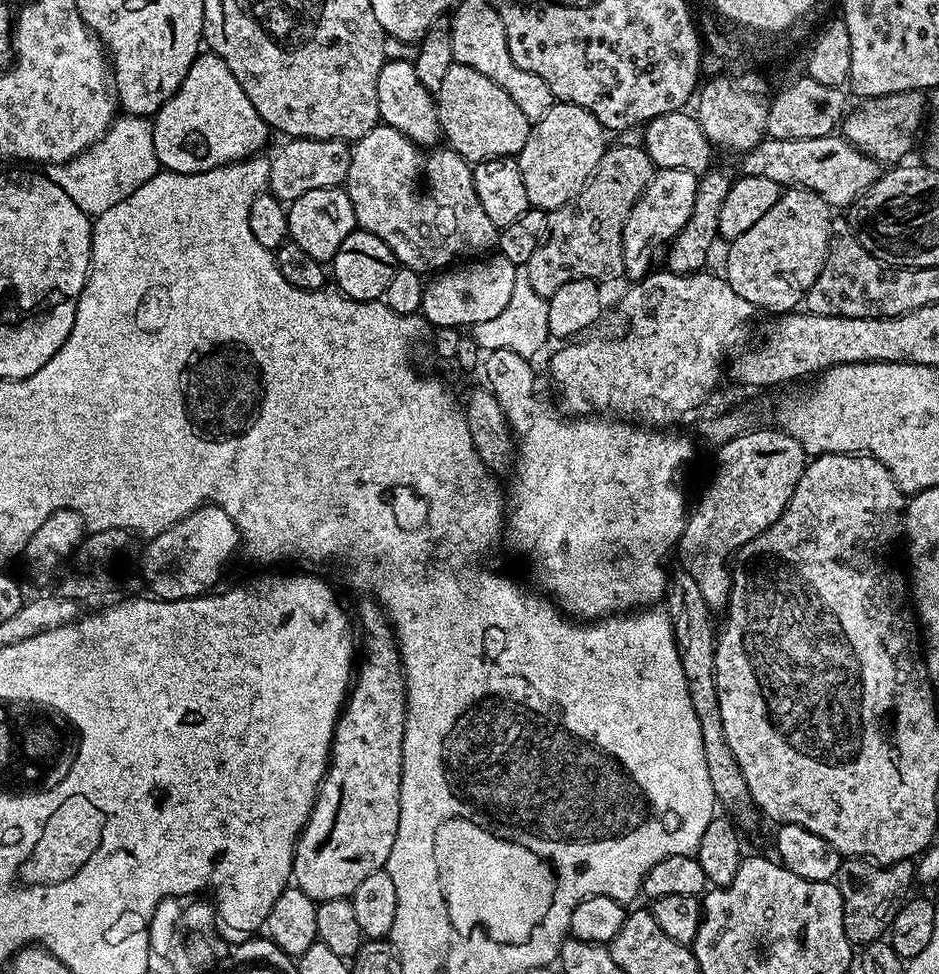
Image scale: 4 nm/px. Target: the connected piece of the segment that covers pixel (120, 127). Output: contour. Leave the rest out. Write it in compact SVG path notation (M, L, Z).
M120 114L112 121L111 128L95 140L89 148L63 164L47 165L47 175L66 194L70 194L70 202L78 206L89 217L100 216L110 206L118 206L138 186L150 182L156 173L161 171L158 154L154 150L154 134L152 133L152 120L146 116L129 116Z

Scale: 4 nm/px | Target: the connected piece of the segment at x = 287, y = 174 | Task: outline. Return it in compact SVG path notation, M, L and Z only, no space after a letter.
M292 138L287 143L276 157L271 157L268 166L268 188L281 202L291 202L302 198L302 194L310 194L310 190L334 188L347 181L352 149L345 141Z

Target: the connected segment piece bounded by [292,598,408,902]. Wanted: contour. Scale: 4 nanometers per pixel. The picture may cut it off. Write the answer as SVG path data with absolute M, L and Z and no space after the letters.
M367 598L360 604L360 620L358 616L358 628L364 631L364 657L359 657L358 671L354 676L348 698L339 720L336 722L336 736L332 740L332 754L328 757L328 771L324 773L324 781L321 782L316 794L316 801L312 807L310 818L306 826L300 831L300 837L296 843L296 853L292 855L292 880L295 887L300 888L309 898L317 902L325 900L347 900L358 890L359 884L369 874L381 871L387 865L390 858L390 850L394 850L394 838L398 834L398 818L400 817L400 775L402 774L402 742L404 741L404 719L408 713L408 701L404 691L404 673L400 650L396 642L396 634L383 607L375 599Z

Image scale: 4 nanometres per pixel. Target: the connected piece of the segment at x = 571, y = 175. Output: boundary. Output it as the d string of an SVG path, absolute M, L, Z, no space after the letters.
M553 103L542 119L532 125L532 133L526 138L519 154L522 182L526 182L526 198L533 208L551 210L574 199L588 183L598 166L606 147L605 128L598 118L582 106Z

